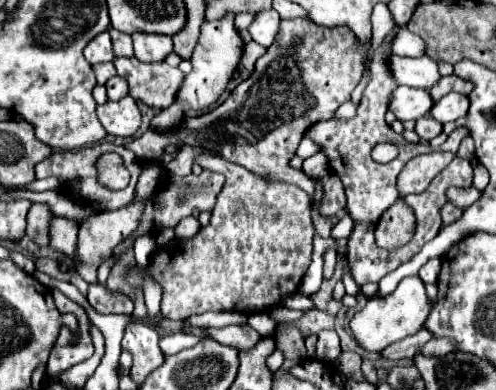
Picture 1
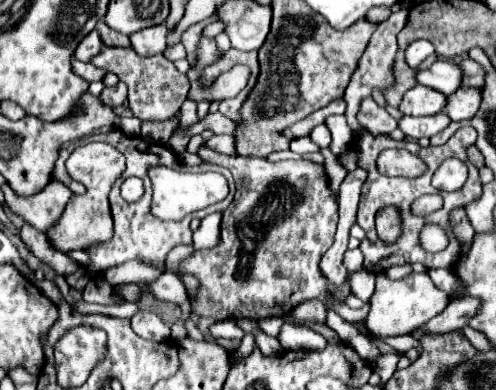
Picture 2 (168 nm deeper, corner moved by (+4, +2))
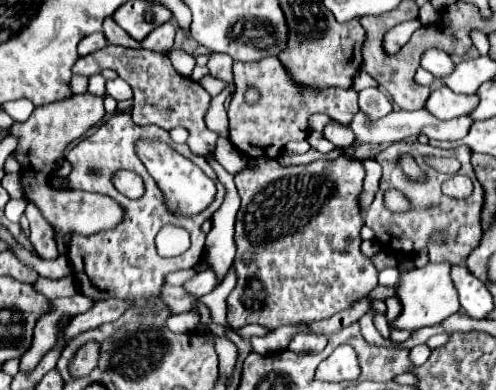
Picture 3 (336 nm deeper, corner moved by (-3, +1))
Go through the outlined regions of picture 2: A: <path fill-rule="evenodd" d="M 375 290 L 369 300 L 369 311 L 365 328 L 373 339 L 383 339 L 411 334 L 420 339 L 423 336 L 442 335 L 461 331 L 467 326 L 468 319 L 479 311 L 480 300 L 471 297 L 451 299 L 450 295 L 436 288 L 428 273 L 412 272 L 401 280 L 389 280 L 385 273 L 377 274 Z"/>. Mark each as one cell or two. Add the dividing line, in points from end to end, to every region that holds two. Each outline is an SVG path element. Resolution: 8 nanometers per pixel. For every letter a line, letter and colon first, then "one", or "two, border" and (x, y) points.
A: two, border (451, 299), (437, 315), (434, 315), (426, 323), (410, 333)

